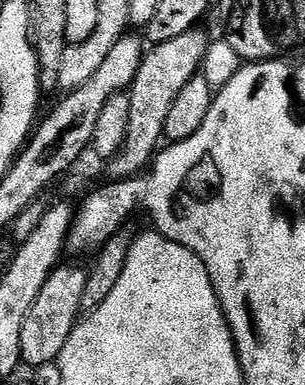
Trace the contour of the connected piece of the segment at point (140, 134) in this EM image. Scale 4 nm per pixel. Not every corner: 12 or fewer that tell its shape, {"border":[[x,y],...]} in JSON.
{"border":[[196,26],[154,45],[129,89],[129,130],[109,162],[116,181],[154,161],[166,118],[200,75]]}

